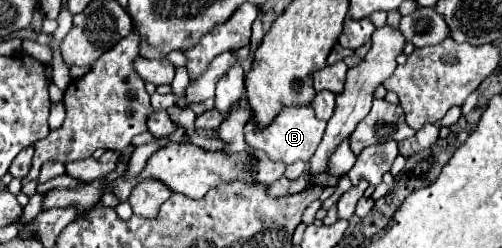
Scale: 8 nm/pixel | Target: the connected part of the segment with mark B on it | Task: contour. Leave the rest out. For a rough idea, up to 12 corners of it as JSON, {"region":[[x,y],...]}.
{"region":[[286,107],[246,143],[272,161],[310,161],[326,123]]}

